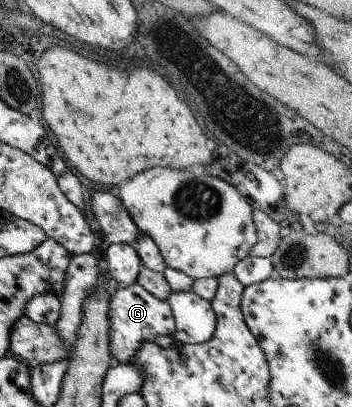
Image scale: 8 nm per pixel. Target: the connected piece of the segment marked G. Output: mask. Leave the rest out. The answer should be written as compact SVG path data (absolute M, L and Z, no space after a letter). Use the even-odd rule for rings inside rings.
M134 282L129 286L120 286L109 299L108 319L109 352L115 365L131 361L141 341L153 341L156 335L172 337L175 323L167 300L161 300L148 293L141 285Z

